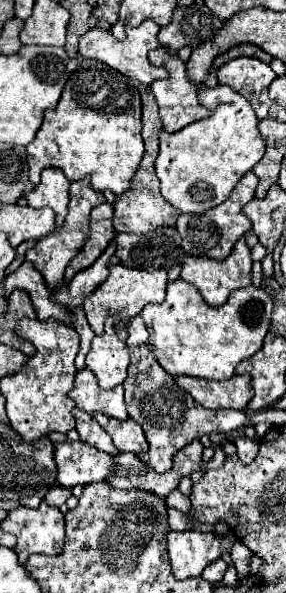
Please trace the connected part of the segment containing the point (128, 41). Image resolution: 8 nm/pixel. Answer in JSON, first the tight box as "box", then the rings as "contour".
{"box":[79,21,167,85],"contour":[[[143,21],[139,27],[127,27],[127,37],[125,39],[115,39],[111,35],[111,31],[103,31],[103,29],[91,29],[87,35],[81,37],[79,41],[79,53],[83,57],[89,57],[89,59],[97,59],[113,69],[117,69],[119,73],[131,77],[131,79],[137,79],[141,81],[143,85],[151,85],[155,79],[159,77],[165,77],[167,71],[161,67],[153,67],[147,59],[147,53],[151,49],[159,49],[163,47],[157,39],[157,33],[159,33],[159,25],[155,21]]]}

